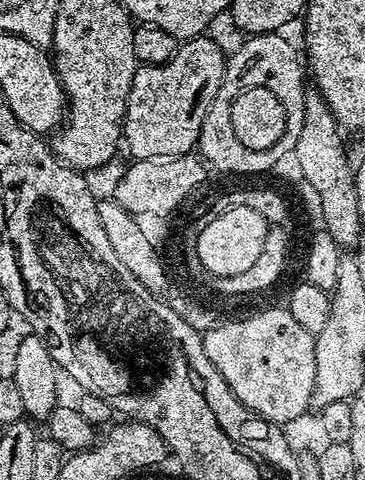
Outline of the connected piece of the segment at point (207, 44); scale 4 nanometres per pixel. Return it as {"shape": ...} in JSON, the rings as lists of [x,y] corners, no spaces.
{"shape":[[[197,37],[181,42],[178,53],[169,63],[153,67],[137,66],[134,81],[130,85],[122,136],[126,151],[128,147],[133,160],[168,159],[172,155],[187,155],[199,144],[202,127],[218,97],[220,87],[224,84],[224,73],[230,66],[226,51],[224,55],[223,49],[214,40],[208,38]]]}

